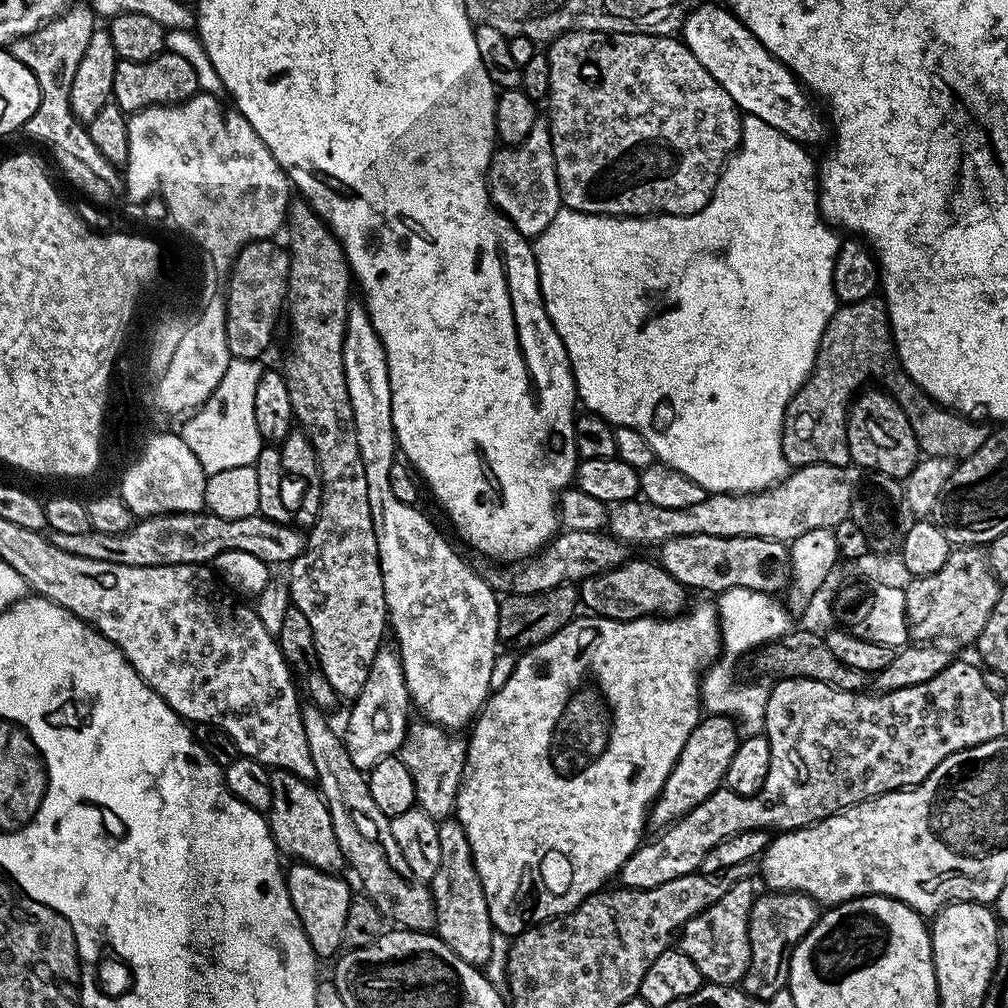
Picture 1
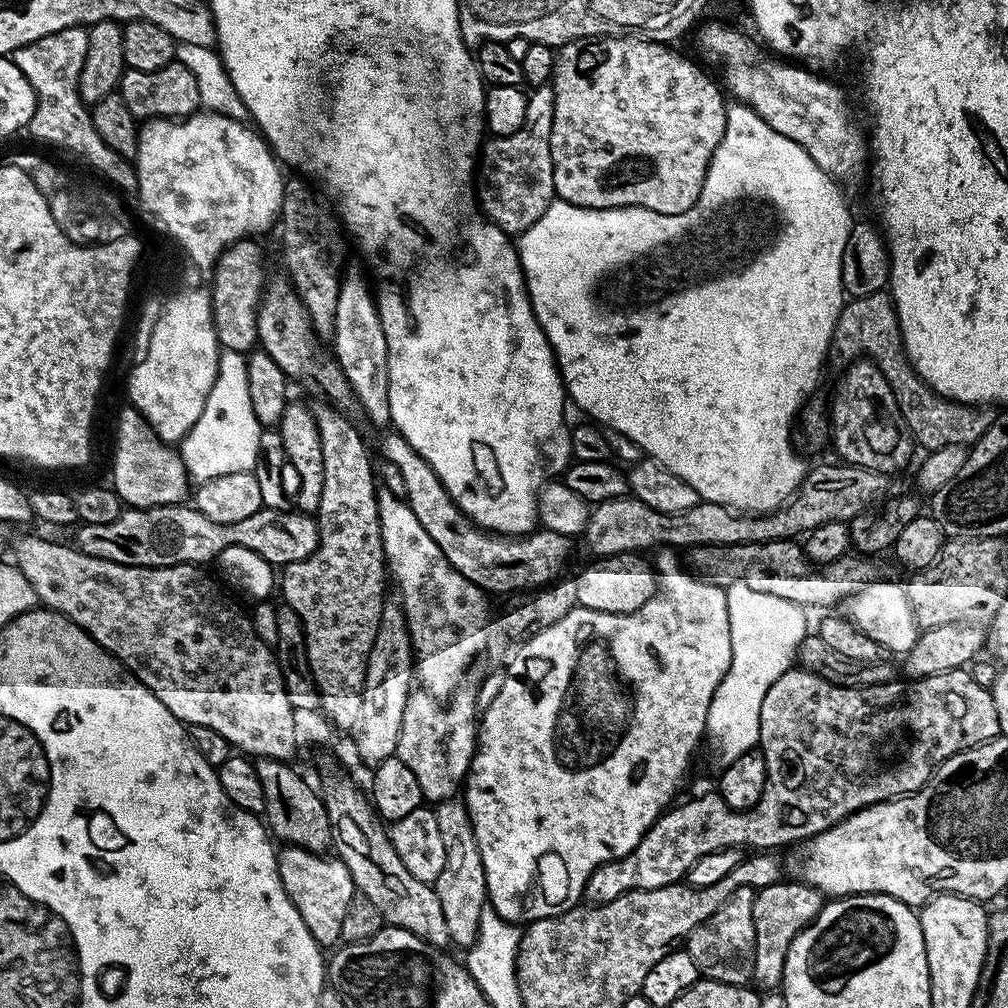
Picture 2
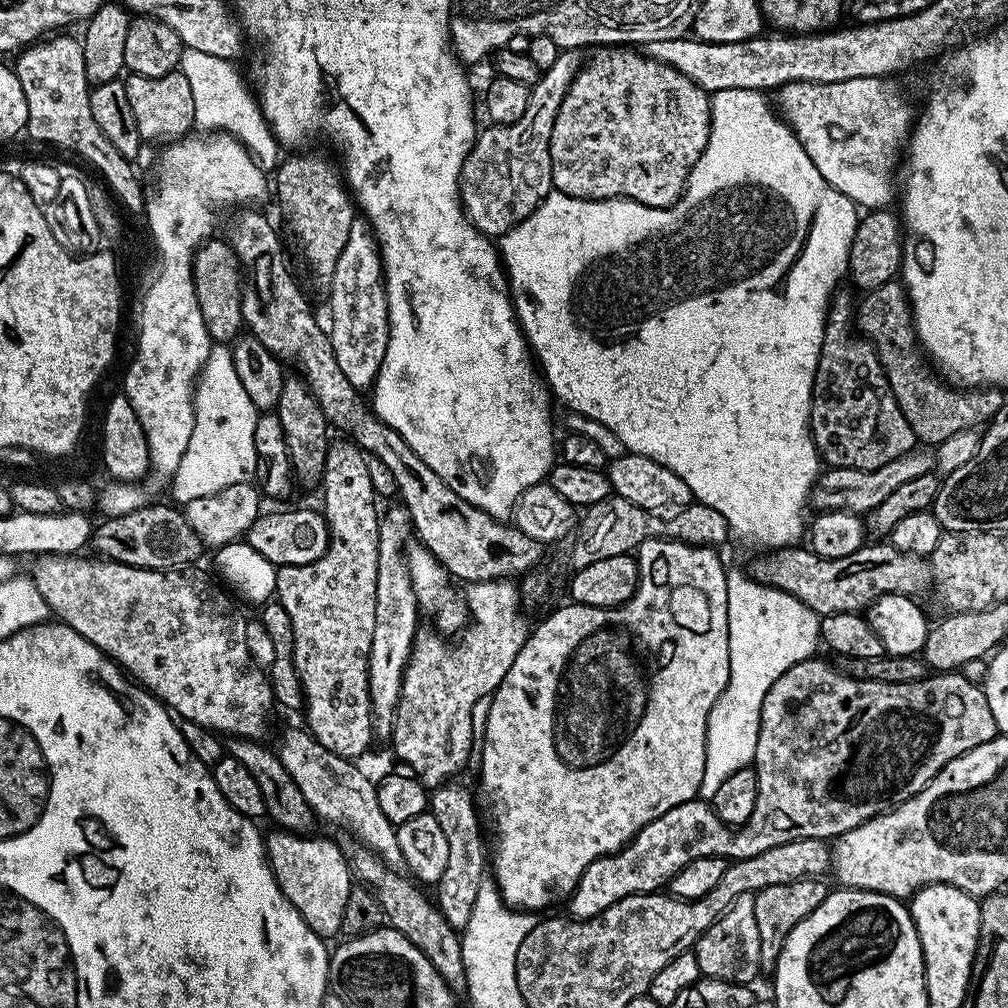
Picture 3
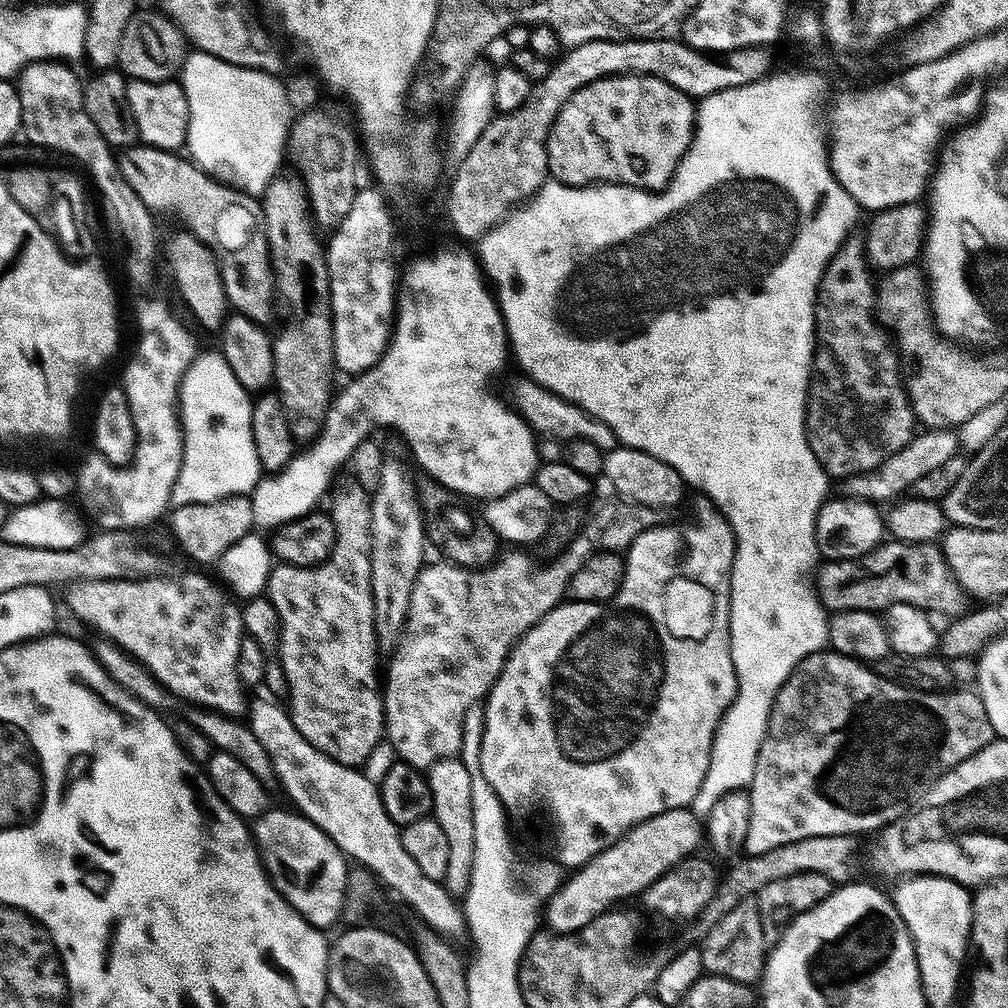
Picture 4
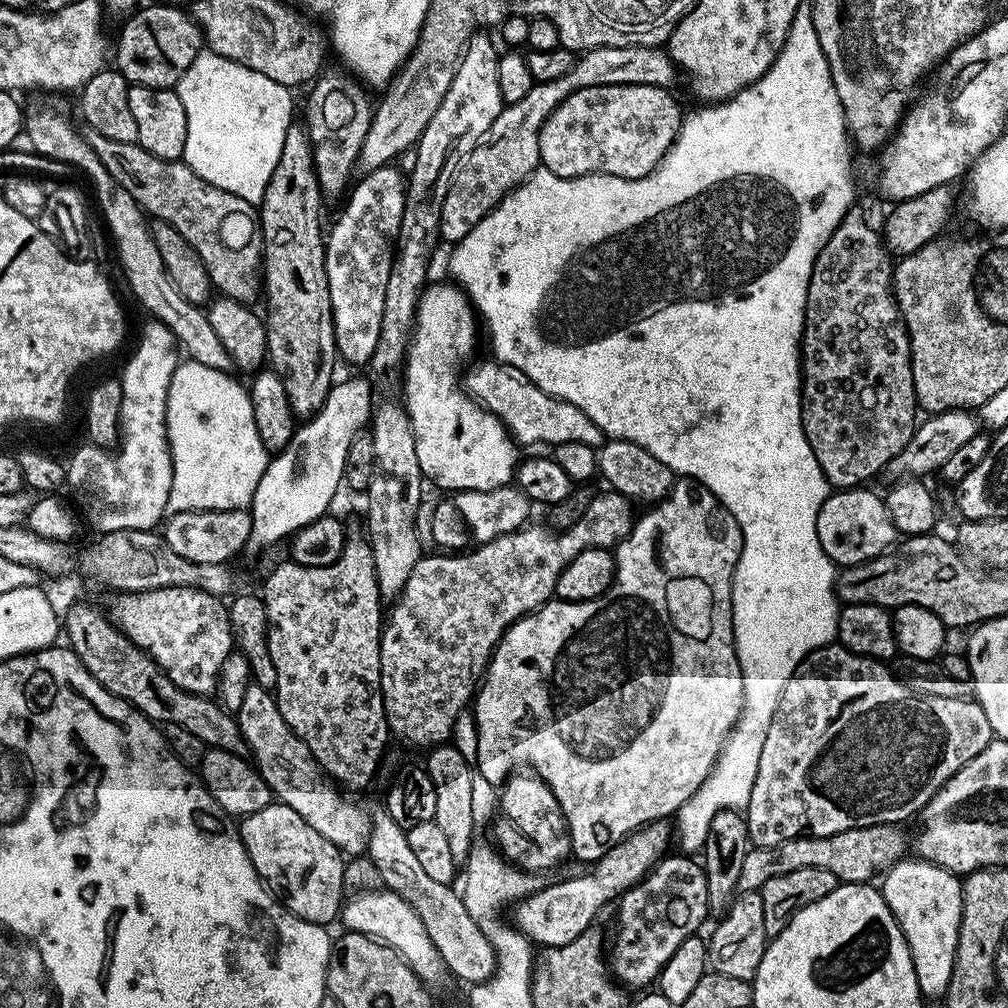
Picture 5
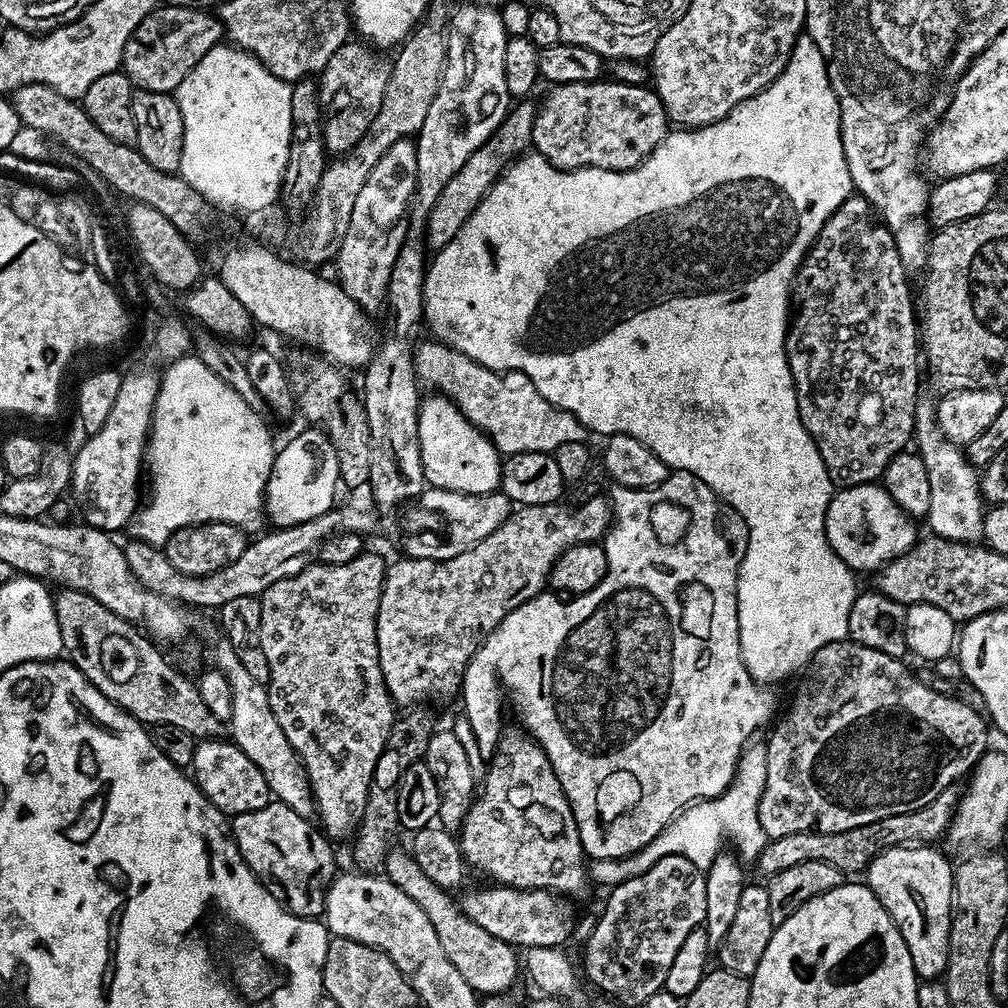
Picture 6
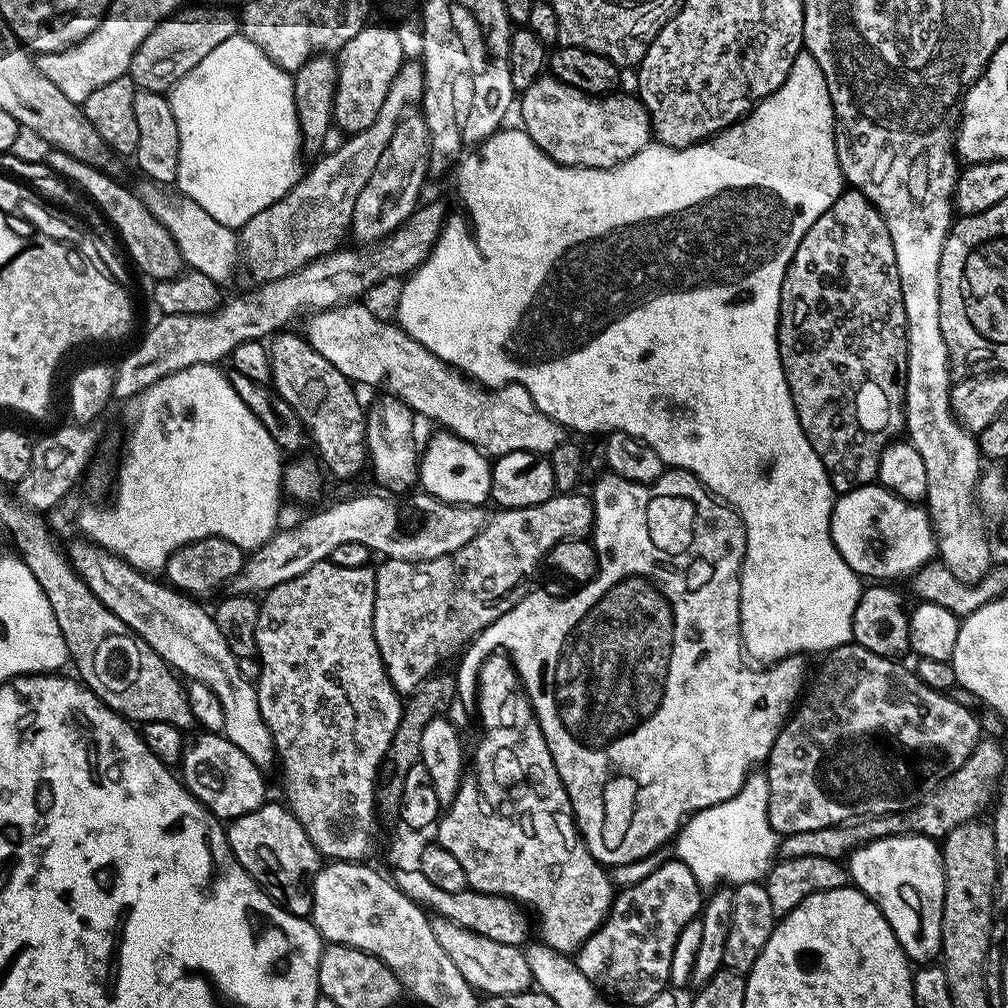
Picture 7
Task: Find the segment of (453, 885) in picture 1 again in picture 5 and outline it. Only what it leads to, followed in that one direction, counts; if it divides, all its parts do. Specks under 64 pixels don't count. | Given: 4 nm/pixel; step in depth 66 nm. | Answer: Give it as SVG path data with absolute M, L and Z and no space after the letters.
M451 742L440 744L427 753L426 767L430 774L430 782L434 782L434 822L438 830L446 838L450 846L450 854L454 854L454 862L460 866L468 859L468 851L472 849L474 837L478 826L474 822L472 808L472 773L473 765L462 758L456 745Z

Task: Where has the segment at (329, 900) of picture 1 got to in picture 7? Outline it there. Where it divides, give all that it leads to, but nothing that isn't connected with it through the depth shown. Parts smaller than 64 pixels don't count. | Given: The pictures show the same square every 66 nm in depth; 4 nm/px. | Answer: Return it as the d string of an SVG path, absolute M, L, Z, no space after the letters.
M265 802L258 810L242 814L227 825L226 842L232 851L232 858L248 871L257 889L273 905L285 908L290 916L311 917L312 883L320 873L322 857L287 806Z

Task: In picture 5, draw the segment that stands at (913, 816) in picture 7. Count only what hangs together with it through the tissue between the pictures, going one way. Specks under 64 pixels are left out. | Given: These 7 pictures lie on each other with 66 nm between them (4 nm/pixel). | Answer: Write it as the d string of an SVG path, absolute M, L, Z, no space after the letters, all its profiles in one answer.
M875 824L874 826L858 826L850 830L842 830L829 836L799 836L786 842L778 842L778 846L769 848L749 847L746 862L742 866L742 878L738 878L740 892L758 892L770 878L778 878L778 874L791 874L793 870L803 870L806 866L818 866L821 870L830 870L839 878L841 884L867 884L872 875L883 874L899 860L905 859L910 848L910 832L900 824Z

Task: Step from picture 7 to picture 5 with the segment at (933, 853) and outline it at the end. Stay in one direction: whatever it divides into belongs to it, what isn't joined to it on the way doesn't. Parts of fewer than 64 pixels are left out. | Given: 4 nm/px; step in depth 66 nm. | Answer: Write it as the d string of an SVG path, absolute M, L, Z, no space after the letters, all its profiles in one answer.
M905 858L883 873L882 891L886 906L894 914L914 962L921 997L947 997L950 974L954 974L954 958L958 950L958 930L962 922L962 880L929 860Z

